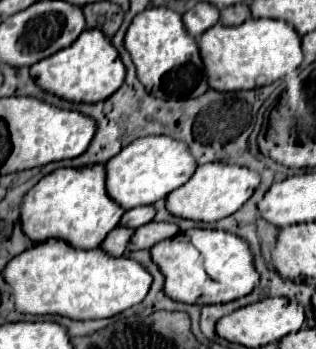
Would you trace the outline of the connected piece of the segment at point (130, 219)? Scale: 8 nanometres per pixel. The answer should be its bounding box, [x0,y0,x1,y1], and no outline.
[120,205,154,229]

